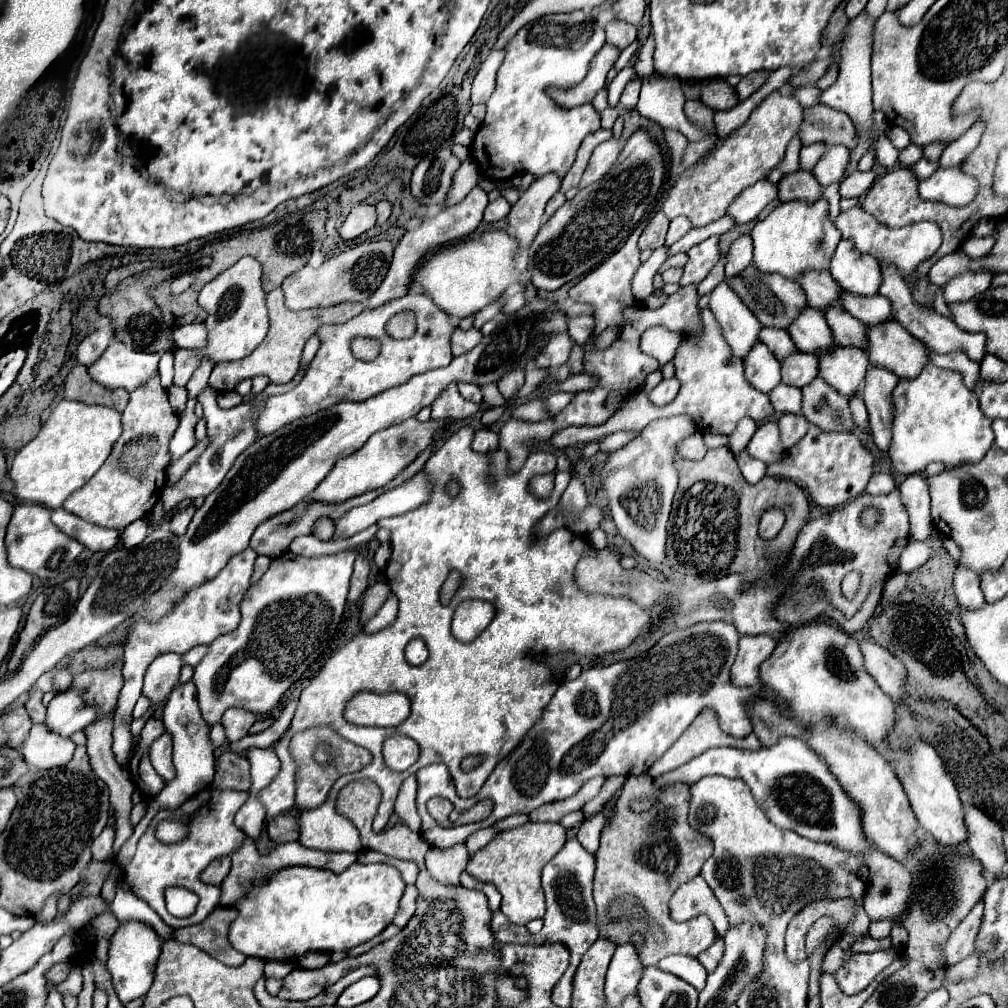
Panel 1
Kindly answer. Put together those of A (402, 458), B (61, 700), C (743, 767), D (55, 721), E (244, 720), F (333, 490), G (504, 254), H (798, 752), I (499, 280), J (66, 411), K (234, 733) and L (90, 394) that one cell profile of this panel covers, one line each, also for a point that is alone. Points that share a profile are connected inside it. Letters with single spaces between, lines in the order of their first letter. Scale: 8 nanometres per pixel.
A F
B D
C H
E K
G I
J
L

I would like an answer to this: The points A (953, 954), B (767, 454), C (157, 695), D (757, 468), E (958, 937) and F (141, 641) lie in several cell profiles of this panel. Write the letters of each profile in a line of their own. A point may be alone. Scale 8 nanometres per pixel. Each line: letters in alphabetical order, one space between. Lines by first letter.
A E
B
C
D
F

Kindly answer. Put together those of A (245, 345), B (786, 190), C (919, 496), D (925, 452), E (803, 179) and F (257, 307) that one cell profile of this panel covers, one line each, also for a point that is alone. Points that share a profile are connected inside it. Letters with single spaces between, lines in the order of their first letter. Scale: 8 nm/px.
A F
B E
C
D

